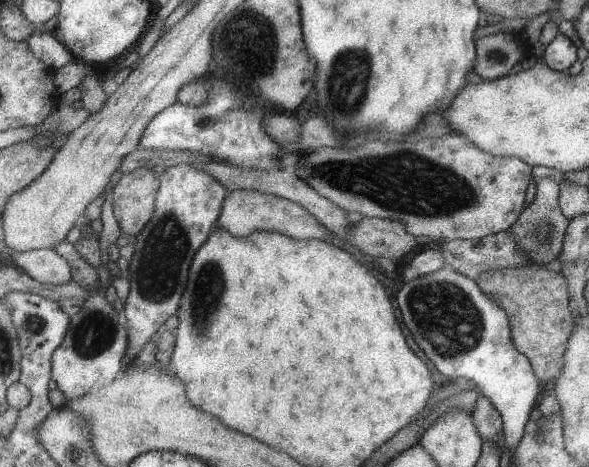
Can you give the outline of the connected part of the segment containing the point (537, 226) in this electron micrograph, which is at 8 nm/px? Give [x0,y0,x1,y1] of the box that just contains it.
[507,178,568,267]

